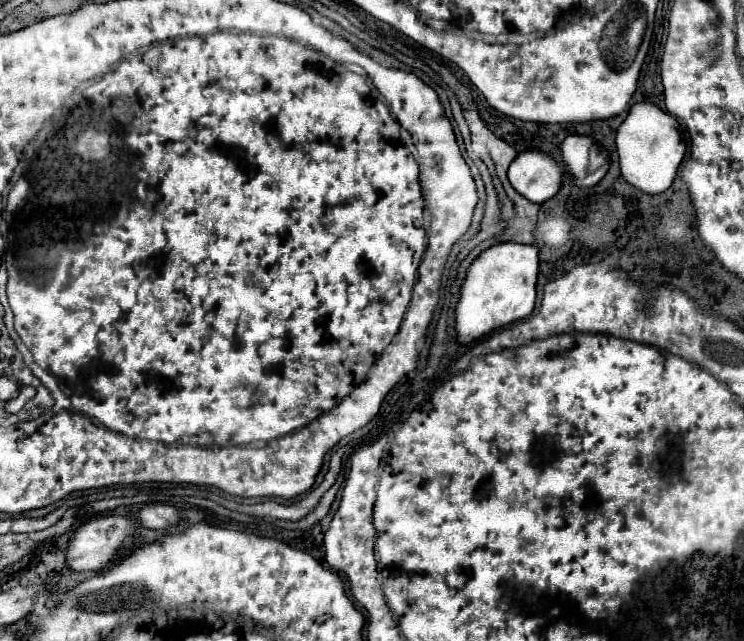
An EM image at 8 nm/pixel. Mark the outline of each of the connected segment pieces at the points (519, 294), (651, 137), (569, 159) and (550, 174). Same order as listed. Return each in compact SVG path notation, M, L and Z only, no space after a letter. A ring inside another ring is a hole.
M504 242L484 250L468 268L454 310L454 332L460 344L470 344L488 332L532 314L536 300L538 248L532 244Z
M638 102L630 108L626 120L616 132L620 168L626 182L646 194L662 194L672 186L676 170L686 156L686 142L674 116L666 114L652 102Z
M568 136L562 142L562 160L568 168L568 172L574 176L574 184L580 188L590 188L596 186L602 176L608 172L608 162L604 162L598 168L592 168L590 164L590 148L592 148L592 138L588 136Z
M528 150L516 156L508 170L514 190L530 198L530 202L542 204L550 200L562 182L562 168L546 154Z

